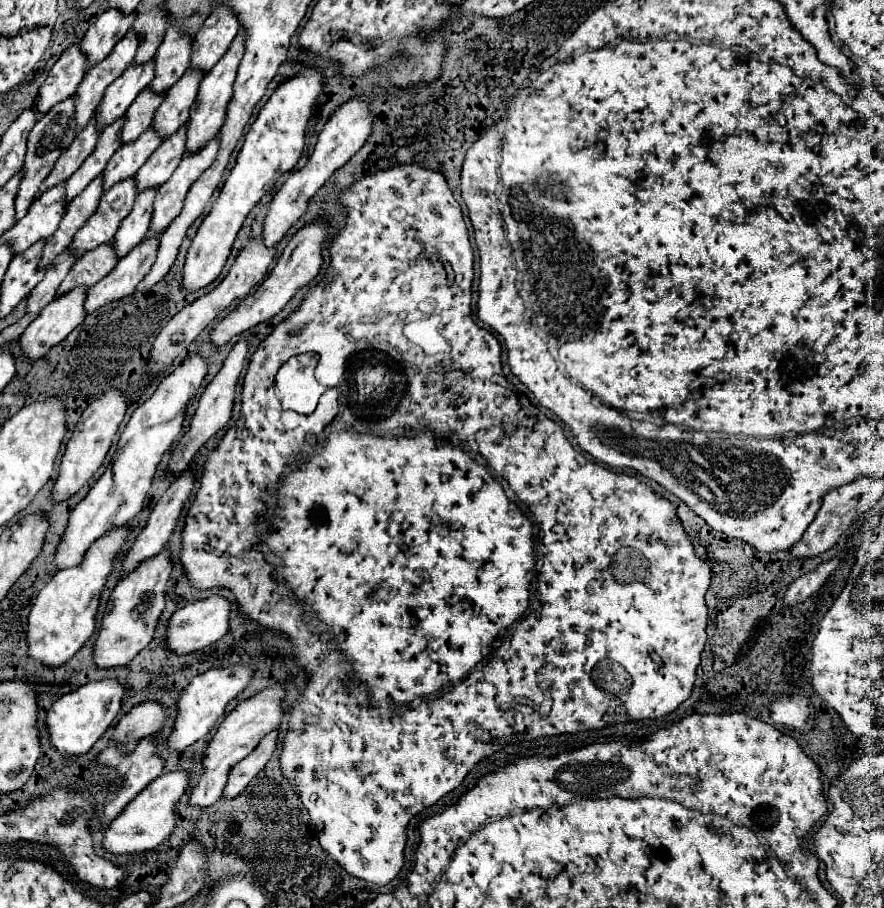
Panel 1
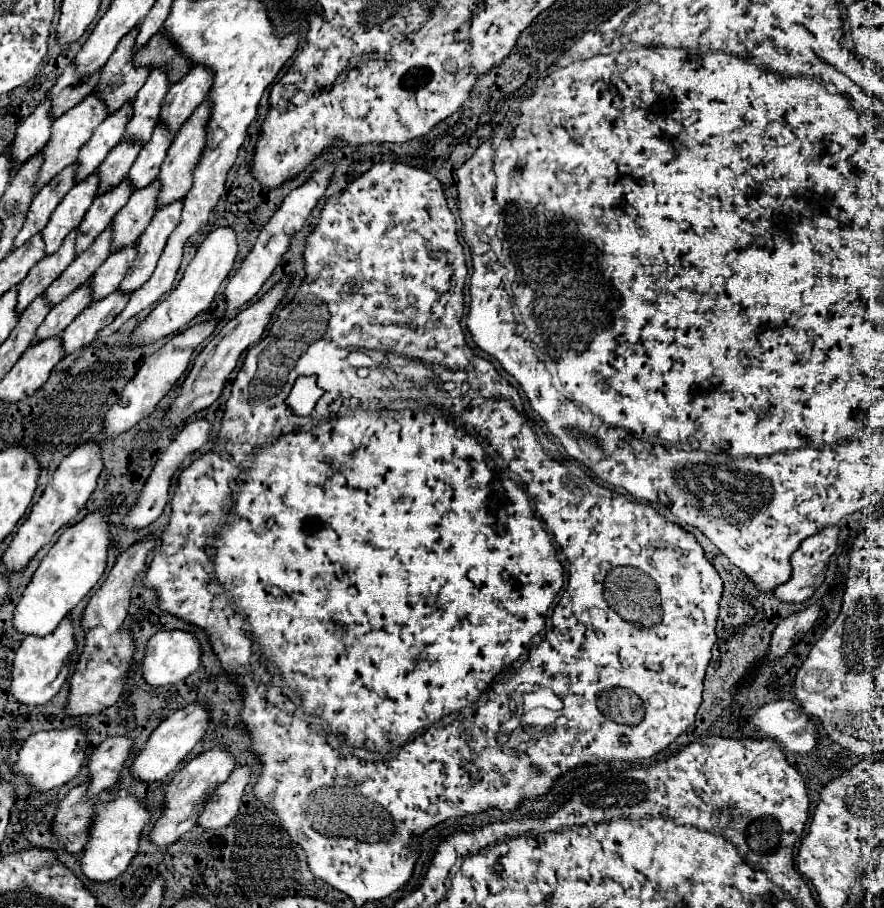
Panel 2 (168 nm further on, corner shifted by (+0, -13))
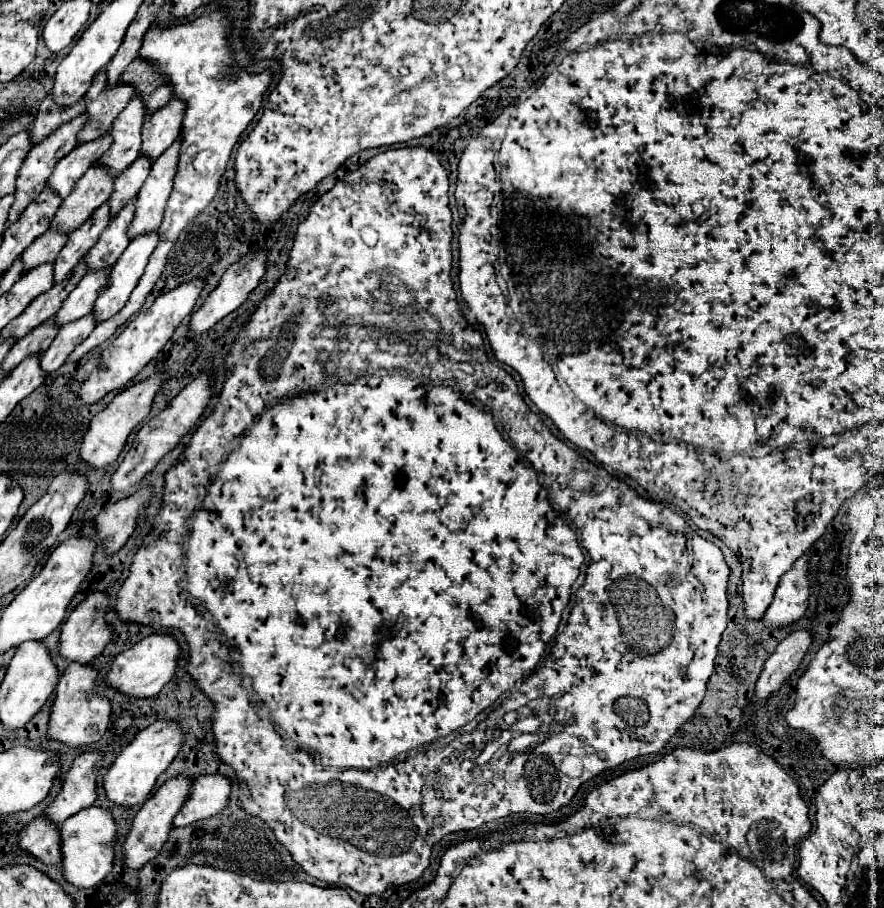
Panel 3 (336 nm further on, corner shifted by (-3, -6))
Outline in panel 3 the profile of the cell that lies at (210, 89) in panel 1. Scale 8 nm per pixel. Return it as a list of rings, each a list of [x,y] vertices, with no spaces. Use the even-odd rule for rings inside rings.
[[[177,137],[177,141],[153,163],[145,185],[137,193],[137,211],[129,227],[131,239],[159,227],[163,219],[163,211],[167,207],[167,199],[171,197],[181,143],[183,143],[183,137]]]

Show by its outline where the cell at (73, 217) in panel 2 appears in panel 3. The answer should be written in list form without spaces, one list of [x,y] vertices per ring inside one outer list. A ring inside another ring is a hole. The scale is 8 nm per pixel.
[[[45,231],[25,249],[23,253],[25,271],[23,273],[27,273],[29,269],[41,263],[51,263],[63,249],[63,243],[67,243],[67,235],[59,235],[59,231]]]

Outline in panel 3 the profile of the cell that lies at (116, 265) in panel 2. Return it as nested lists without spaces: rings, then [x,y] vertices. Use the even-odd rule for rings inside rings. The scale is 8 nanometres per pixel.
[[[111,267],[107,271],[89,271],[79,285],[71,291],[71,295],[65,299],[63,307],[57,311],[55,321],[59,325],[71,323],[87,313],[93,311],[95,299],[99,297],[99,291],[103,291],[103,287],[107,287],[107,275],[111,273]]]

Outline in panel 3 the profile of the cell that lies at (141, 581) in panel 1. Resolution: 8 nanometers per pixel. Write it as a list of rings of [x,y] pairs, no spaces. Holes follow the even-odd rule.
[[[69,663],[63,677],[57,685],[57,697],[51,707],[49,721],[49,737],[63,741],[73,747],[95,743],[103,737],[109,721],[111,721],[111,701],[105,695],[95,693],[97,687],[97,669],[93,665]]]

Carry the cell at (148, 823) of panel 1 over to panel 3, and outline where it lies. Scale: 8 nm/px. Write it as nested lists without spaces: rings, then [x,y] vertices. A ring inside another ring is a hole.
[[[85,807],[61,825],[63,873],[75,887],[95,887],[113,871],[113,843],[117,839],[117,823],[105,807]]]

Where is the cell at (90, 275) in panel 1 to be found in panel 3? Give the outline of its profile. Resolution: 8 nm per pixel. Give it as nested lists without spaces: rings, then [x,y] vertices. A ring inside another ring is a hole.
[[[53,317],[43,321],[39,327],[35,327],[35,331],[29,331],[23,339],[19,339],[19,343],[13,345],[13,349],[5,357],[5,361],[1,365],[3,373],[9,373],[11,369],[15,369],[27,355],[43,353],[51,345],[51,341],[55,339],[57,331],[59,331],[59,327],[55,327]]]

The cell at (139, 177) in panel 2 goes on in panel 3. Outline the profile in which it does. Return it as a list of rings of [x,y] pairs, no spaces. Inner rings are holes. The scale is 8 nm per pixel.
[[[141,155],[135,159],[135,163],[131,163],[131,167],[127,171],[123,171],[123,175],[119,175],[119,179],[115,179],[115,191],[113,191],[111,199],[107,201],[111,205],[111,215],[117,215],[119,209],[123,209],[125,203],[131,201],[139,193],[139,187],[145,183],[151,165],[153,165],[153,161],[143,159],[143,155]]]

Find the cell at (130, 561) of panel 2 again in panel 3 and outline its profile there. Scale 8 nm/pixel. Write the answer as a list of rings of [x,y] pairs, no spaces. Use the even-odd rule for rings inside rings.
[[[93,591],[87,595],[87,599],[83,603],[79,603],[69,619],[63,623],[61,627],[61,643],[59,643],[59,653],[61,657],[69,659],[69,661],[79,661],[79,663],[91,663],[93,657],[97,657],[103,647],[113,639],[115,631],[111,629],[111,625],[107,623],[105,615],[107,615],[107,607],[109,607],[109,593],[107,591]]]

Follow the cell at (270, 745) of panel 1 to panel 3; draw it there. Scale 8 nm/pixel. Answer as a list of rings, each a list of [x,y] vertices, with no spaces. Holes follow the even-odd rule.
[[[203,775],[195,779],[191,787],[191,797],[175,815],[173,825],[185,827],[197,823],[201,819],[209,819],[219,815],[229,801],[231,795],[231,779],[225,775]]]

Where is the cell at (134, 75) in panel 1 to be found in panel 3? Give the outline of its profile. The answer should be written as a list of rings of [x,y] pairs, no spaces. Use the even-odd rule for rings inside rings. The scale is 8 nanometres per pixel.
[[[101,135],[91,143],[77,145],[67,157],[63,157],[57,163],[55,171],[47,181],[49,187],[65,199],[71,193],[71,187],[75,187],[81,175],[99,159],[99,155],[103,155],[103,151],[107,151],[109,145],[111,145],[111,135]]]

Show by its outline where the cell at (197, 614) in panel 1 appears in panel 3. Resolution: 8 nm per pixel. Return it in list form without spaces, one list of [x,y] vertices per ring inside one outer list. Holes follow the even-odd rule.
[[[153,633],[115,657],[107,673],[107,685],[131,697],[155,697],[167,685],[167,681],[173,679],[179,665],[179,657],[181,657],[181,647],[173,635]]]

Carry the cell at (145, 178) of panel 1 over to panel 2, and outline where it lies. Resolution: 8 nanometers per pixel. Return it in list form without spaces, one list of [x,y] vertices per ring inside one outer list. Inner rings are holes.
[[[158,180],[144,190],[132,192],[126,206],[116,214],[112,220],[112,252],[132,246],[138,236],[144,232],[148,222],[156,212],[156,194],[158,194]]]

